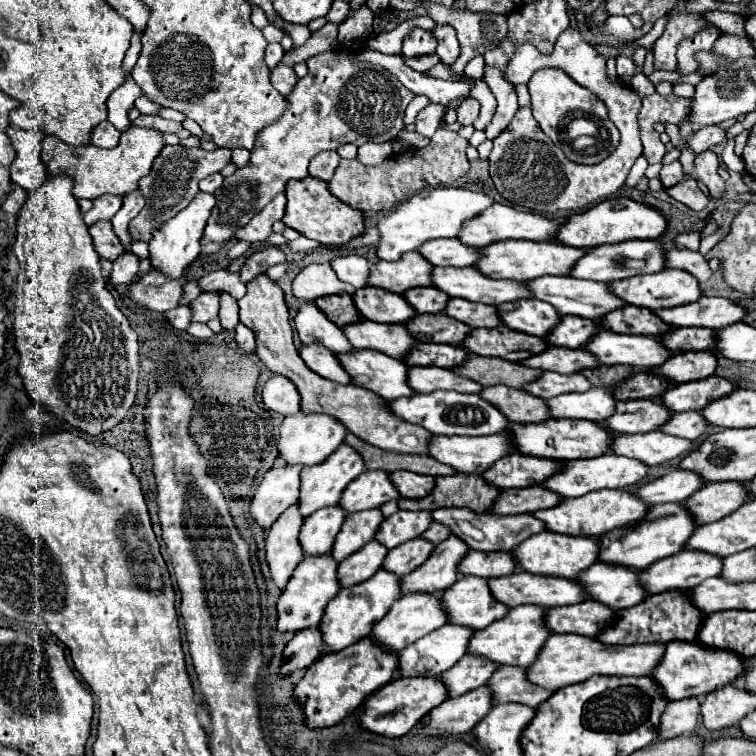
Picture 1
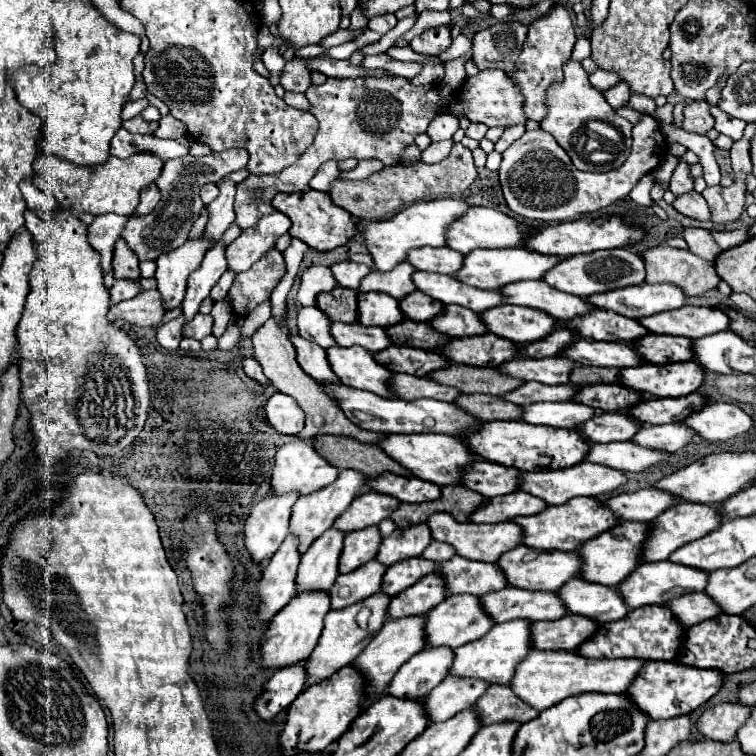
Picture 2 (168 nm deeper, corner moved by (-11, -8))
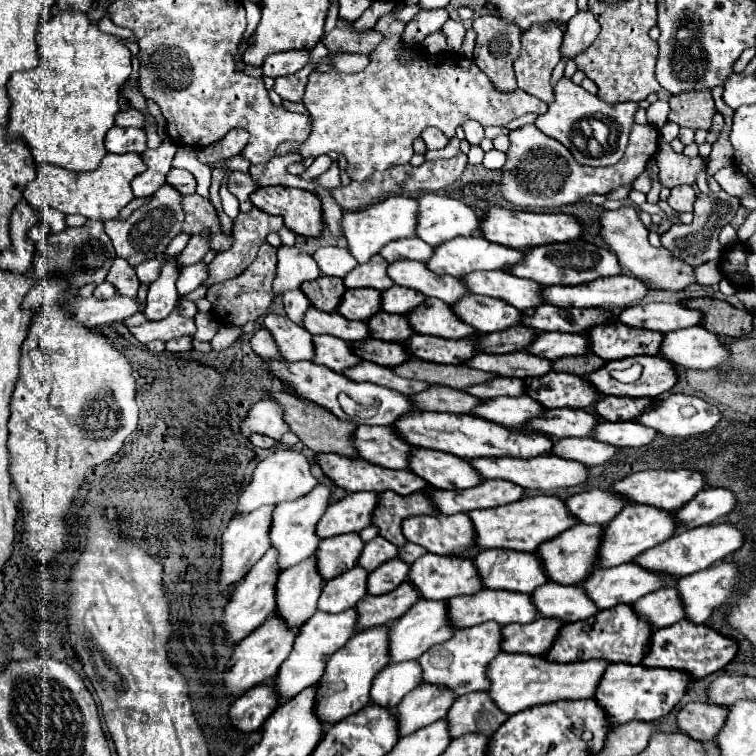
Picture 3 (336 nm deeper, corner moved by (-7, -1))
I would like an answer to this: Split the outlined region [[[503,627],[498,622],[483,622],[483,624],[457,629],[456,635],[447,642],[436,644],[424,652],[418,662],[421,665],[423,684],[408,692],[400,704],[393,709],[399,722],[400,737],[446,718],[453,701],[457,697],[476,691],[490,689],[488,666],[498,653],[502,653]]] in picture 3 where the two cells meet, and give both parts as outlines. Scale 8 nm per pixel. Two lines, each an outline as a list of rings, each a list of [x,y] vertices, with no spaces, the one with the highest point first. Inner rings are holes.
[[[483,622],[483,624],[457,629],[456,635],[447,642],[436,644],[424,652],[418,662],[421,665],[423,683],[445,686],[455,697],[490,689],[488,666],[498,653],[502,653],[503,627],[498,622]]]
[[[429,683],[418,685],[393,709],[398,718],[400,737],[446,718],[455,700],[457,697],[445,686]]]

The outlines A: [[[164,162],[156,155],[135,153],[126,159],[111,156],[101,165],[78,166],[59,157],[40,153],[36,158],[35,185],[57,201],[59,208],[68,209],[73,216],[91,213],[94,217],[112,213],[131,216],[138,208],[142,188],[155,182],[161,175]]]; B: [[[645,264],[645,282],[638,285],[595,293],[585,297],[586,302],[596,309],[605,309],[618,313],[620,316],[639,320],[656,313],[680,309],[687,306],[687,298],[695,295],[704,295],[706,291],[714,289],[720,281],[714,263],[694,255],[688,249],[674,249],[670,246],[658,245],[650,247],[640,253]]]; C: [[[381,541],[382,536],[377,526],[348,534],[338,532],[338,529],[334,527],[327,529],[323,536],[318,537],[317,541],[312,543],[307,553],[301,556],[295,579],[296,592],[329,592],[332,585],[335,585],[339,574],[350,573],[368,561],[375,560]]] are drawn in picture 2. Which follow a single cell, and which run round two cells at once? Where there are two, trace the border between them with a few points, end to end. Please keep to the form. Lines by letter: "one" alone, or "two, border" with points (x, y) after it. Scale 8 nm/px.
A: one
B: two, border (644, 282), (674, 284), (686, 296)
C: two, border (345, 534), (337, 560), (337, 570), (339, 573)

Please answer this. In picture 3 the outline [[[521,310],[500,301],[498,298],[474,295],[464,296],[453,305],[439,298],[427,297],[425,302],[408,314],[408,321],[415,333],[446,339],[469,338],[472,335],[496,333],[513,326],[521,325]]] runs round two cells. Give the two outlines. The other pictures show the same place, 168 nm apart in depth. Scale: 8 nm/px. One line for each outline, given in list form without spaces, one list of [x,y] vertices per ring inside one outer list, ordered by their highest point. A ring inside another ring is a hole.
[[[464,296],[452,305],[460,320],[477,330],[478,335],[496,333],[521,325],[521,310],[498,298]]]
[[[427,297],[425,302],[412,310],[408,321],[415,333],[446,339],[469,338],[478,335],[474,327],[458,318],[452,305],[439,298]]]

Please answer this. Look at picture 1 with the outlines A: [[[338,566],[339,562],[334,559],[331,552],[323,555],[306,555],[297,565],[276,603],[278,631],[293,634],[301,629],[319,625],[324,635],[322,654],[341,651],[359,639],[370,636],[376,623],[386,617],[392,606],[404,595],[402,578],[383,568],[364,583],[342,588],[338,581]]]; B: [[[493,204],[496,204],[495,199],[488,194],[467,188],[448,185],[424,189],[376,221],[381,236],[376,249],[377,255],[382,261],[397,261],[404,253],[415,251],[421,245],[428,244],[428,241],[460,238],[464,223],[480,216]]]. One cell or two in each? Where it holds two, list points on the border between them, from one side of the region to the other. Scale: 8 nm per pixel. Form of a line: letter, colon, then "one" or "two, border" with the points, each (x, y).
A: two, border (341, 587), (340, 591), (325, 606), (320, 624)
B: one

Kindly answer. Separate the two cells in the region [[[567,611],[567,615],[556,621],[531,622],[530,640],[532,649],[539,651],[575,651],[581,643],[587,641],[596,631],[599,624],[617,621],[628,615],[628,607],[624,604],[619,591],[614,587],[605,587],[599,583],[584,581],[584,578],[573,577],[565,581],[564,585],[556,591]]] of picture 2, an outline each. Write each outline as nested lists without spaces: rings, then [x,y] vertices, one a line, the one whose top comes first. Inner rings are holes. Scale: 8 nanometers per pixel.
[[[581,577],[565,581],[556,596],[567,614],[588,617],[599,624],[617,621],[629,612],[616,588],[584,581]]]
[[[571,614],[556,621],[531,622],[531,646],[539,651],[575,651],[598,626],[588,617]]]

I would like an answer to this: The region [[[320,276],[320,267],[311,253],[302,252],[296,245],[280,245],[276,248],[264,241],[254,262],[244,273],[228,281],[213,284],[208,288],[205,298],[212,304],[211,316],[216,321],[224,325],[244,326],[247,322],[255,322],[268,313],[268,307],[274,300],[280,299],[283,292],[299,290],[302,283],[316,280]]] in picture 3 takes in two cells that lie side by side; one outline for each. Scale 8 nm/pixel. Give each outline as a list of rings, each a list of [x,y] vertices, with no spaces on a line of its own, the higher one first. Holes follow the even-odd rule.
[[[264,241],[258,249],[254,262],[244,270],[244,273],[208,288],[205,298],[212,304],[211,316],[216,321],[224,325],[244,326],[247,322],[255,322],[268,313],[268,307],[276,300],[272,287],[277,273],[277,252],[275,246]]]
[[[280,245],[277,249],[277,273],[272,287],[276,299],[280,299],[283,292],[299,290],[302,283],[321,276],[311,253],[302,252],[296,245]]]

